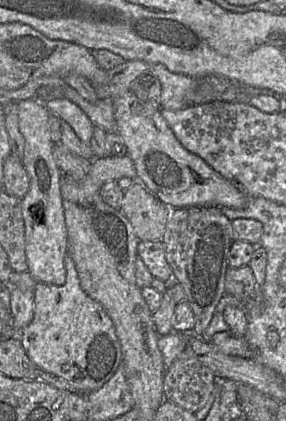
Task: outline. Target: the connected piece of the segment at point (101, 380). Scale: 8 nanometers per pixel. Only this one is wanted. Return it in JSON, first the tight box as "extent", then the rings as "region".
{"extent":[18,253,122,395],"region":[[[69,253],[64,258],[66,281],[56,286],[37,282],[34,294],[34,316],[18,335],[31,361],[46,372],[71,382],[78,393],[86,395],[101,388],[122,364],[122,353],[114,324],[104,308],[80,286],[75,263]]]}

